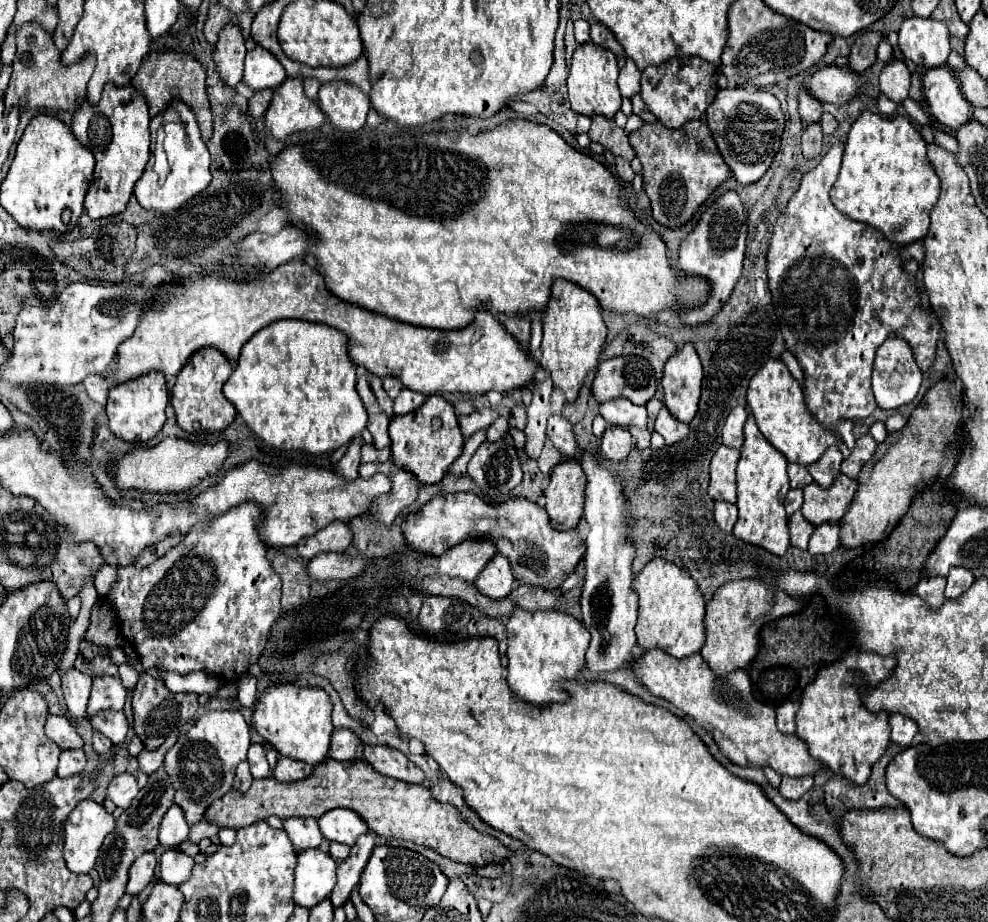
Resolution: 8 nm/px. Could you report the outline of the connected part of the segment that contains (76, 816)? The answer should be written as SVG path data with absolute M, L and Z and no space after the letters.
M91 799L83 800L65 820L65 862L71 872L87 874L99 856L105 836L115 820L105 808Z

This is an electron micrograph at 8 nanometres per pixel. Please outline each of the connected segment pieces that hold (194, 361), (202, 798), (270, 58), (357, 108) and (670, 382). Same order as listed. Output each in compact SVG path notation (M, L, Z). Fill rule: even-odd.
M215 348L197 350L189 358L187 366L177 374L177 382L171 390L171 406L175 410L177 424L183 430L191 432L193 422L199 422L205 432L223 432L235 420L237 412L233 404L229 404L229 400L225 400L223 396L223 386L225 386L225 380L229 380L231 372L233 372L231 364Z
M209 710L165 754L165 770L175 786L175 804L183 808L189 827L201 820L201 814L213 800L231 790L235 768L247 758L249 744L249 726L239 710Z
M255 46L245 56L245 76L243 82L253 90L277 88L287 78L285 68L279 60L265 48Z
M345 82L323 84L317 104L331 126L339 132L357 132L363 128L371 108L369 96Z
M685 344L671 356L663 370L663 402L673 418L689 424L697 414L703 368L693 344Z

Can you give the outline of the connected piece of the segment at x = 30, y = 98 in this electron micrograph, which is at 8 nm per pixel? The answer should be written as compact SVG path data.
M25 24L17 32L17 54L13 60L13 74L5 92L5 110L45 110L45 112L69 112L75 114L79 102L85 98L87 82L93 74L93 56L85 56L73 66L59 64L59 50L53 46L51 36L39 24Z

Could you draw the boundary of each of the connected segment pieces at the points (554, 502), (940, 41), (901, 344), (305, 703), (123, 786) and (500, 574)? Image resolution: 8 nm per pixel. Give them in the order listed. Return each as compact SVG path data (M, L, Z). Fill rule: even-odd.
M565 460L551 472L551 482L545 490L545 510L551 526L557 530L571 530L583 516L585 502L585 472L577 460Z
M907 18L899 28L899 48L905 60L925 70L941 66L951 52L947 26L933 18Z
M887 338L885 344L881 344L881 348L877 350L875 366L873 366L873 394L877 406L889 410L909 404L917 396L919 386L921 386L921 370L913 360L913 350L901 338Z
M297 684L275 686L257 700L253 712L253 728L281 756L297 758L301 762L317 766L329 758L329 744L333 732L331 700L323 688L311 688L311 686L301 688Z
M119 774L111 780L109 788L107 788L107 798L117 806L117 808L127 808L129 802L137 796L139 788L137 788L137 778L131 774Z
M495 554L485 566L483 570L479 572L477 580L475 580L475 588L483 594L483 596L489 596L493 600L501 600L505 598L511 588L513 588L513 568L507 560L507 556L503 554Z

